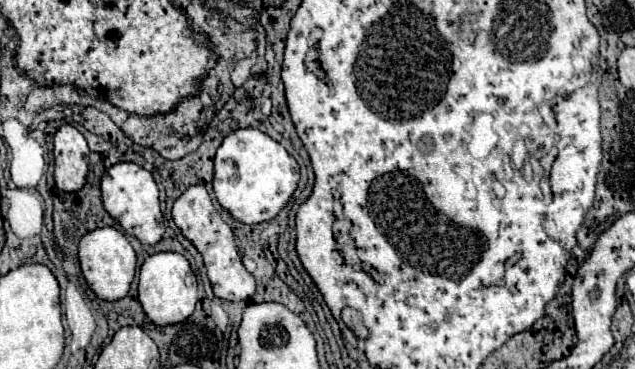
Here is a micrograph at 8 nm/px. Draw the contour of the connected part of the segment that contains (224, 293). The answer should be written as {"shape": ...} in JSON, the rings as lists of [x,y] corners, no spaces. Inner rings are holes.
{"shape":[[[201,184],[189,186],[175,200],[173,220],[181,228],[183,236],[201,252],[205,268],[207,268],[207,276],[211,280],[211,286],[213,286],[213,292],[217,298],[239,302],[239,300],[247,300],[255,294],[255,278],[251,272],[245,270],[245,266],[241,262],[241,256],[235,246],[233,230],[229,224],[223,222],[221,214],[215,210],[205,186],[201,186]]]}

